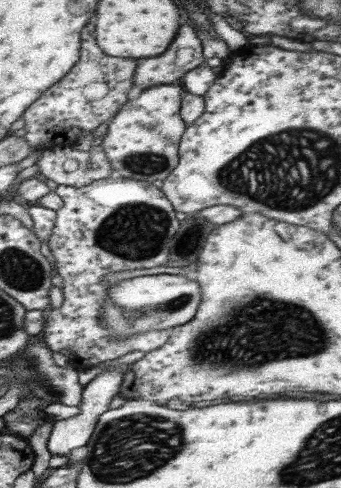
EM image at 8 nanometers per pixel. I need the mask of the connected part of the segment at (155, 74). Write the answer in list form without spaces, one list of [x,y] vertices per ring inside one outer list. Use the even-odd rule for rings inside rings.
[[[183,24],[177,42],[159,58],[143,60],[143,66],[137,67],[135,86],[130,92],[135,99],[137,93],[161,84],[173,84],[181,80],[187,72],[199,66],[204,60],[201,56],[201,44],[195,38],[193,26]],[[141,86],[141,88],[137,88]]]

